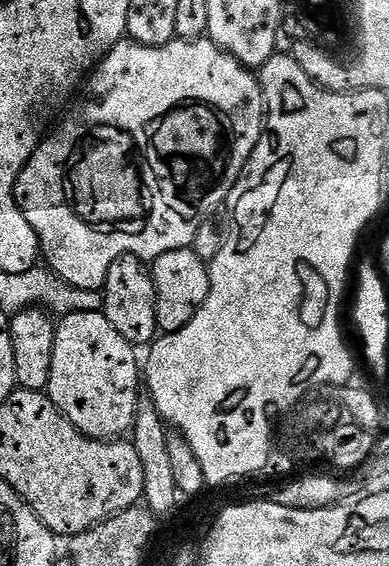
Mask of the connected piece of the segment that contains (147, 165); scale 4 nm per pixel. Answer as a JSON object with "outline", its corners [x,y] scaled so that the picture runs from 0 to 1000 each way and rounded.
{"outline":[[[337,69],[306,72],[265,108],[234,124],[224,143],[213,152],[216,173],[188,189],[185,201],[144,230],[136,226],[105,247],[103,258],[46,309],[41,357],[57,380],[67,380],[67,394],[77,394],[98,415],[103,445],[121,473],[190,507],[257,514],[267,509],[283,472],[303,458],[357,454],[362,461],[388,465],[437,443],[491,435],[509,401],[584,357],[591,337],[627,304],[653,260],[679,237],[684,187],[666,134],[635,115],[602,104],[602,97],[560,85],[542,69],[447,69],[424,80],[360,80]]]}

